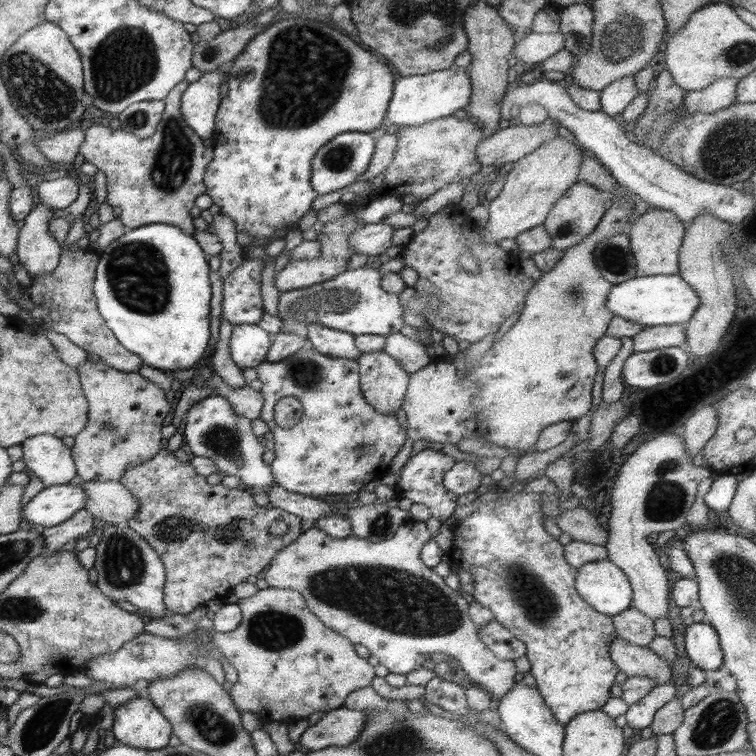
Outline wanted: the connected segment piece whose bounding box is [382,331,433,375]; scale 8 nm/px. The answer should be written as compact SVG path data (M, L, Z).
M399 331L385 337L382 351L395 359L408 375L419 371L423 366L433 361L430 351L417 341L403 336Z

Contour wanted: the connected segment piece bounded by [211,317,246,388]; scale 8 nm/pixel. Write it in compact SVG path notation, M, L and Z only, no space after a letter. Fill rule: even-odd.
M218 317L218 319L218 340L214 344L214 352L211 357L213 370L229 388L243 388L246 384L241 369L233 364L231 354L229 354L228 342L233 324L229 324L223 318Z

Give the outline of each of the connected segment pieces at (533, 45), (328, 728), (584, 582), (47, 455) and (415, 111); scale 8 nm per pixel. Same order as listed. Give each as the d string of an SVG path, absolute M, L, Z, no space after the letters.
M531 33L517 38L512 48L512 56L528 67L535 62L543 62L548 56L563 49L563 36L559 33Z
M344 706L335 709L328 711L318 722L302 731L300 749L315 751L329 746L347 746L357 738L368 718L368 712L350 710Z
M607 559L579 566L574 589L593 610L605 616L612 617L630 608L631 586L618 566Z
M49 434L27 438L22 448L25 467L43 483L43 487L68 484L76 477L70 449Z
M451 66L424 75L407 75L394 80L392 96L385 116L397 126L421 126L451 116L469 104L471 86L467 68Z

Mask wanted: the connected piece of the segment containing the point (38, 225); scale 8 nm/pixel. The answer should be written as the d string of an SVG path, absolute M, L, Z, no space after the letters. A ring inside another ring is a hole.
M39 201L23 219L21 228L18 228L15 253L28 276L49 274L60 260L60 244L48 232L51 218L53 208Z

